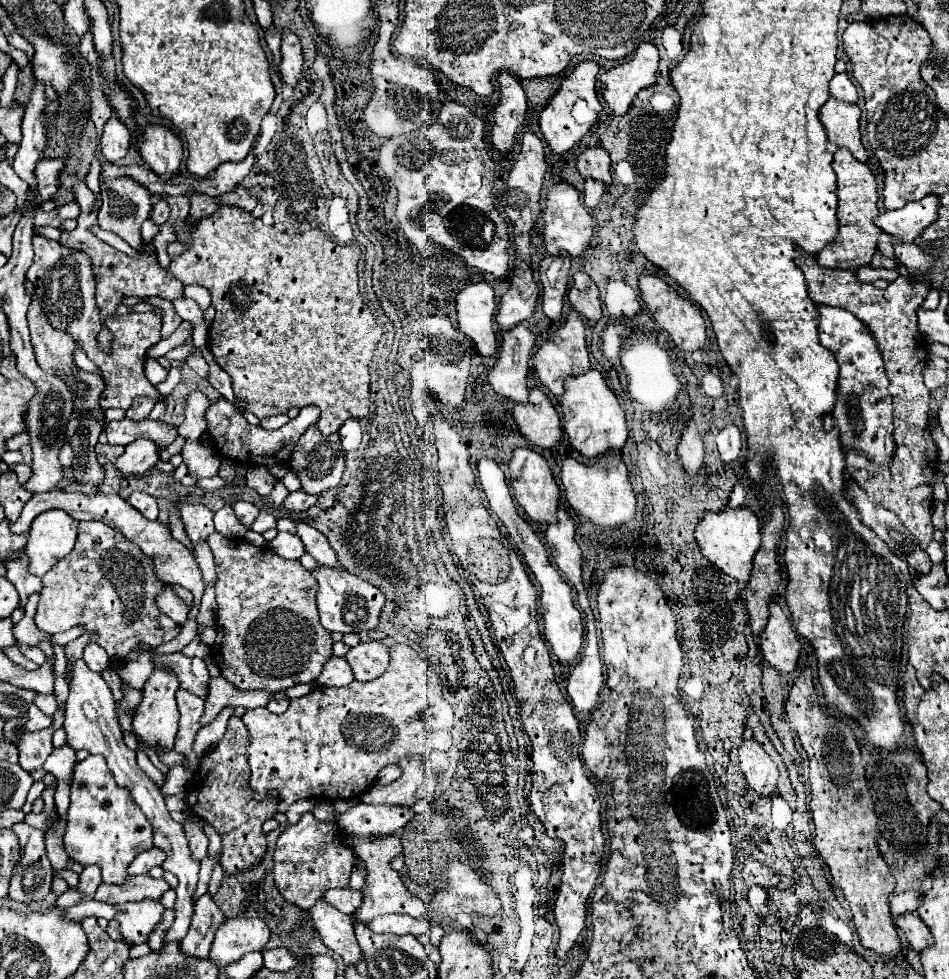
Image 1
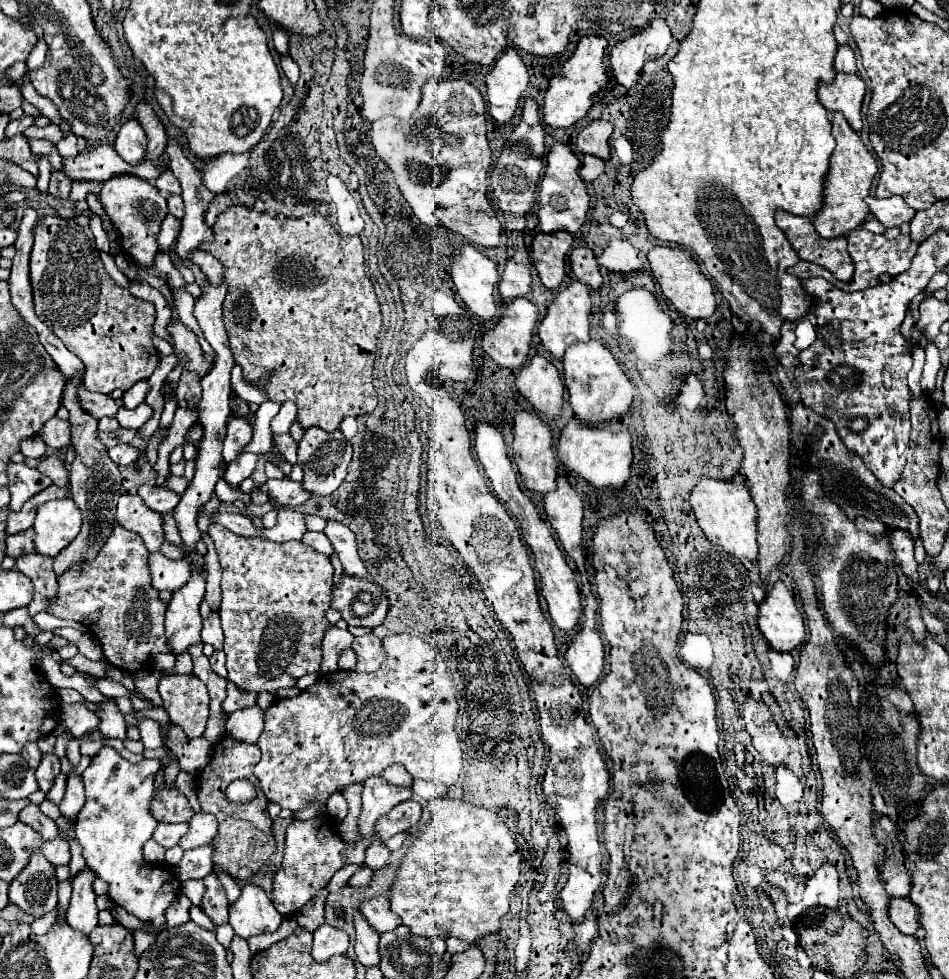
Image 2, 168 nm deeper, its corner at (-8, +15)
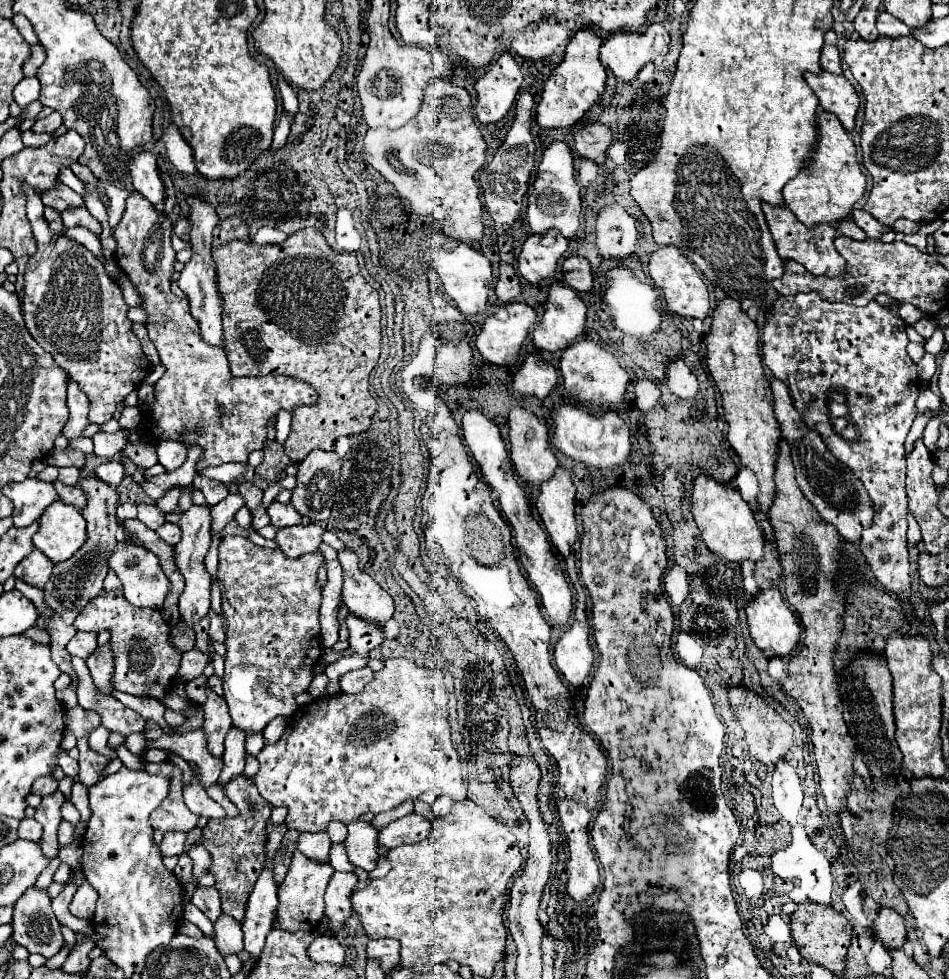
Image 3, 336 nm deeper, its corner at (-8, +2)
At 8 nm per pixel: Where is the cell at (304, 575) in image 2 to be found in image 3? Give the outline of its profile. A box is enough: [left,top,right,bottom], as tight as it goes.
[219,536,323,734]

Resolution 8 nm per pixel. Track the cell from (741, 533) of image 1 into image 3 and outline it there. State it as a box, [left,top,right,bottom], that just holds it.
[693,474,763,562]

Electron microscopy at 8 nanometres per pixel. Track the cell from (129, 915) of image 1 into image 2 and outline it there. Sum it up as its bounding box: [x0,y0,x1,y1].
[75,747,179,929]

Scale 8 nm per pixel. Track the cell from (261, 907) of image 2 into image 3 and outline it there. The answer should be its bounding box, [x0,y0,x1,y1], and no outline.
[243,866,279,962]

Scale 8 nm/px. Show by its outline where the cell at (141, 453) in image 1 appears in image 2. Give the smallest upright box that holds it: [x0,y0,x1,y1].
[109,443,143,465]

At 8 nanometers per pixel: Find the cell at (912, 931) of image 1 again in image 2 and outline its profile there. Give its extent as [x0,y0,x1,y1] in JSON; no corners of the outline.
[889,899,919,935]

